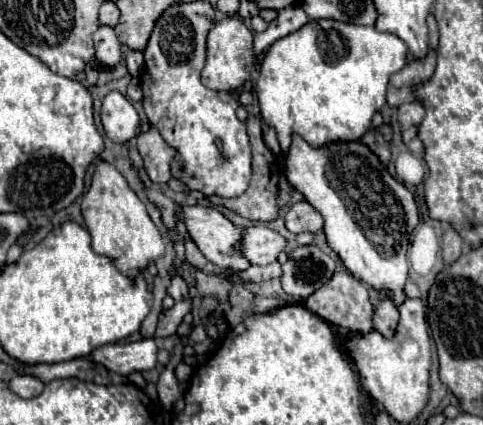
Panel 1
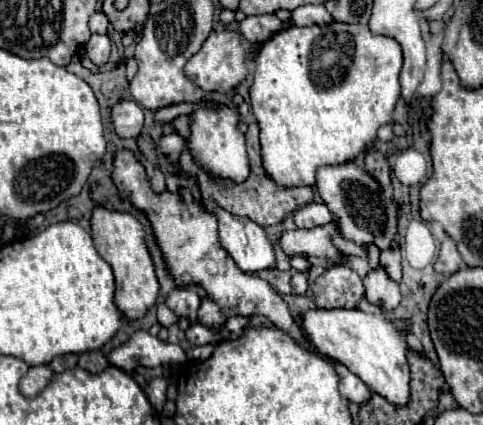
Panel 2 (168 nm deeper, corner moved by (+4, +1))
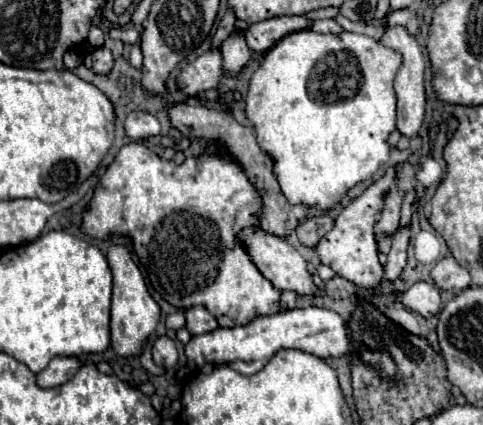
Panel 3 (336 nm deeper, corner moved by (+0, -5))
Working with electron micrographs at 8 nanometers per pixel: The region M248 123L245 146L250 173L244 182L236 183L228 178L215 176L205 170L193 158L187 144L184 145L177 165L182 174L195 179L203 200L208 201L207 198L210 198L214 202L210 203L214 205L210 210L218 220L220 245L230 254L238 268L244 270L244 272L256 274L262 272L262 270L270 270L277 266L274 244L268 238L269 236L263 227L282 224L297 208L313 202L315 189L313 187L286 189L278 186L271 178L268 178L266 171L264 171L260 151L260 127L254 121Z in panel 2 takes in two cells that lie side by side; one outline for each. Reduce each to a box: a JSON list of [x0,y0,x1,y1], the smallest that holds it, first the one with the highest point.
[[177,121,315,227],[210,206,277,274]]

